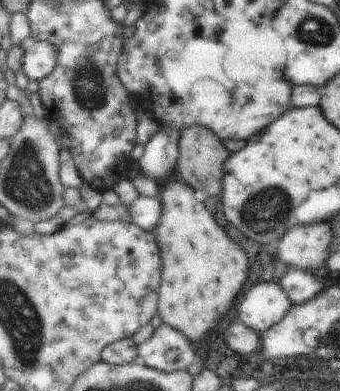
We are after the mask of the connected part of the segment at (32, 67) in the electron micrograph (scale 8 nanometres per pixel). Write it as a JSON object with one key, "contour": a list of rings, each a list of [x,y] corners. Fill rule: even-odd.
{"contour":[[[33,41],[27,50],[23,71],[30,80],[41,82],[57,70],[59,52],[52,43]]]}

